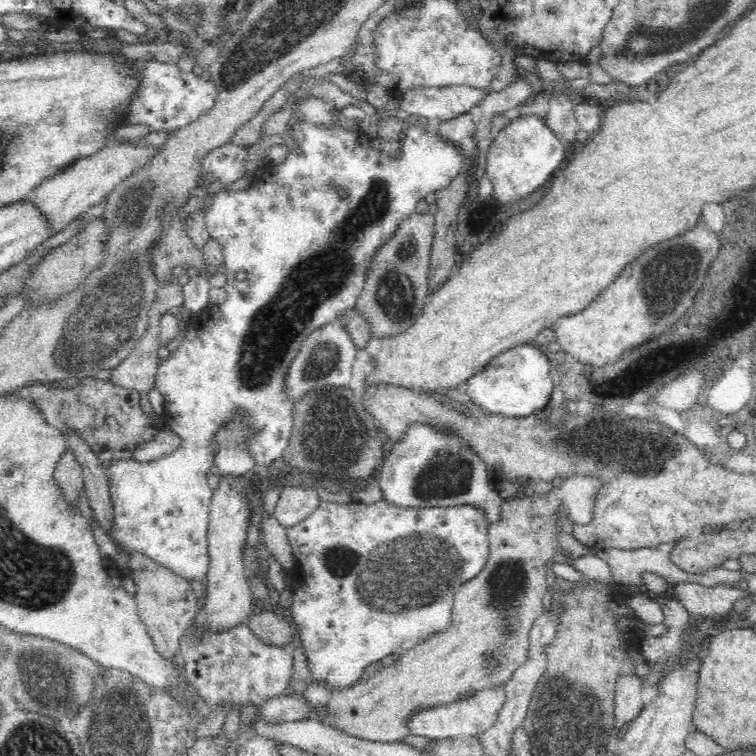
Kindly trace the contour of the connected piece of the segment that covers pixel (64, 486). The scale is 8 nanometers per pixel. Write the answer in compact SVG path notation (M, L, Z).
M66 450L54 470L54 479L58 487L62 489L64 499L77 506L78 496L84 490L83 468L80 466L78 459L71 450Z

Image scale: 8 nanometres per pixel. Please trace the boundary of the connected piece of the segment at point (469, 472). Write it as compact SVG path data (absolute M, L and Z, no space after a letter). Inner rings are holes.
M414 422L408 426L406 436L394 445L388 458L382 460L380 476L378 476L377 481L382 490L384 501L399 508L450 507L474 504L474 507L478 507L484 513L488 524L492 525L502 519L501 504L504 500L500 497L499 488L488 479L486 472L488 472L486 463L467 442L449 434L449 432L441 432L441 430L436 430L427 424Z

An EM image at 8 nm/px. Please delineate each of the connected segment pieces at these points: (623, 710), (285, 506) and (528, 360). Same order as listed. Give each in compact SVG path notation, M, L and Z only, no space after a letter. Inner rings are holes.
M635 674L618 676L614 696L615 723L611 730L613 736L622 730L622 726L632 722L642 712L643 703L640 692L643 685L642 680Z
M296 483L281 484L281 495L273 516L288 530L310 514L314 514L320 506L320 501L314 488L302 488Z
M518 344L508 350L502 351L498 356L494 356L486 366L470 377L463 390L470 396L471 405L480 410L480 413L503 415L506 417L527 417L542 411L550 404L550 396L555 387L552 380L553 360L543 348L532 346L531 344Z

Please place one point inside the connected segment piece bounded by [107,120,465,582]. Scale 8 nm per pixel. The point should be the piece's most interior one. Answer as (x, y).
(293, 214)

